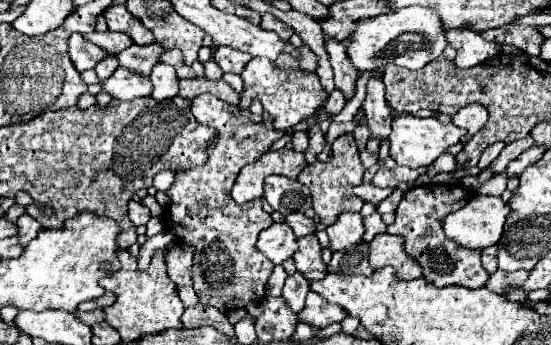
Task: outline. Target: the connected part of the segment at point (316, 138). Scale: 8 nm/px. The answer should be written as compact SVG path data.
M314 123L314 127L308 131L308 137L310 137L310 147L308 151L304 153L306 155L306 163L312 163L316 161L316 155L324 149L326 141L324 141L324 133L320 131L320 123Z

